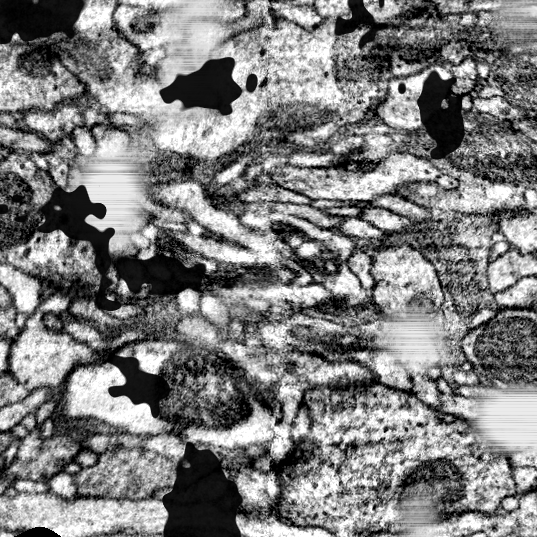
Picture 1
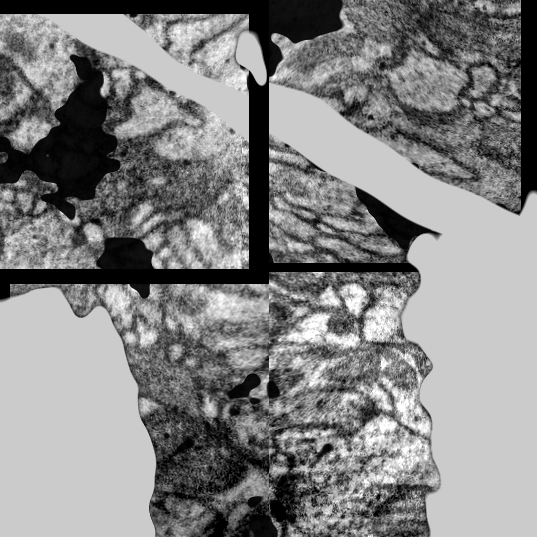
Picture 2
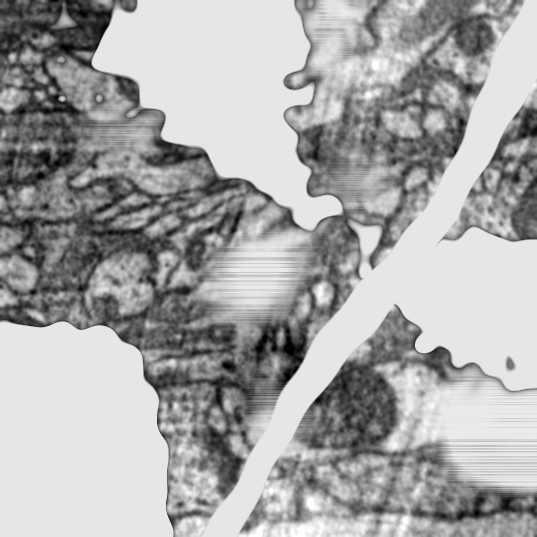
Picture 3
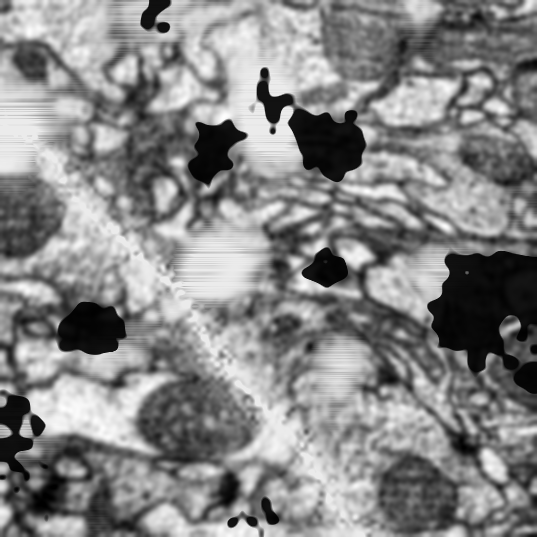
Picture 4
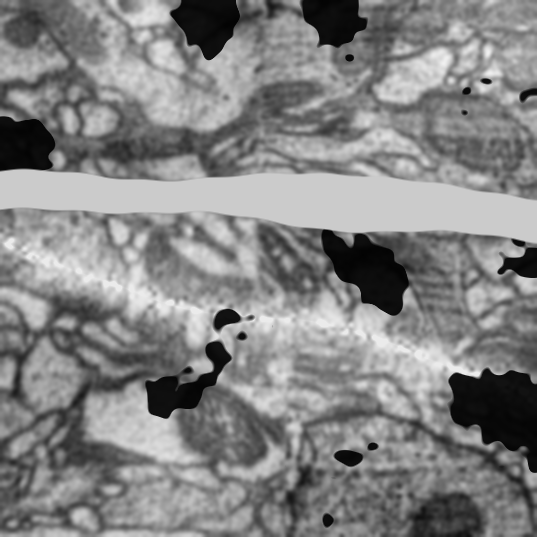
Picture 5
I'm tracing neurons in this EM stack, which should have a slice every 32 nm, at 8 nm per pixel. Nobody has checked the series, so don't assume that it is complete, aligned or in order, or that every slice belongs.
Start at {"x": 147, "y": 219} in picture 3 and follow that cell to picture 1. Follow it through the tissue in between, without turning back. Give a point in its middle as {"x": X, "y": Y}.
{"x": 388, "y": 221}

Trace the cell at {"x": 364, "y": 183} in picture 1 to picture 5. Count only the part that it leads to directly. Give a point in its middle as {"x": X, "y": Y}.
{"x": 313, "y": 147}

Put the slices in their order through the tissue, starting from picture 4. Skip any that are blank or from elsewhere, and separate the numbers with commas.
4, 2, 3, 1, 5

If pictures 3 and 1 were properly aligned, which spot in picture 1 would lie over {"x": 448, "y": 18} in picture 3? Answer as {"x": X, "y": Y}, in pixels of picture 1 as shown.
{"x": 57, "y": 46}

